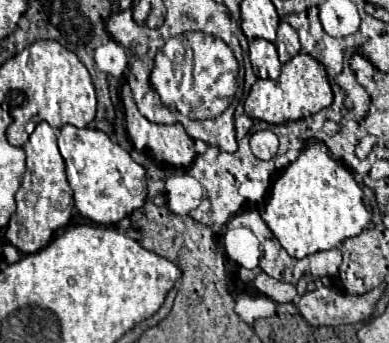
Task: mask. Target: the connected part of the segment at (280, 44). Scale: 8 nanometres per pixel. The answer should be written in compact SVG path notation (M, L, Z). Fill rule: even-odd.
M281 22L279 28L277 28L277 40L275 40L275 46L277 46L277 52L279 52L279 60L285 64L289 62L295 54L299 54L299 38L297 38L297 32L287 24L287 22Z

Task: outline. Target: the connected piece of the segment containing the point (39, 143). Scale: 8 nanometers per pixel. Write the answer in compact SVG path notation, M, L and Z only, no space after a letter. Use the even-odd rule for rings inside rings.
M47 122L35 126L23 150L27 154L27 172L17 192L17 210L9 220L5 238L17 250L31 254L45 248L53 234L69 222L73 212L73 190L65 176L65 162L57 145L57 136Z

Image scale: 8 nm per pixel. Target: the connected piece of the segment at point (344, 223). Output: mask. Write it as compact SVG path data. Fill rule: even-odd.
M305 140L297 160L273 184L261 216L293 258L337 248L345 238L357 236L371 222L371 214L363 204L363 190L355 182L353 172L341 160L335 160L321 140Z

